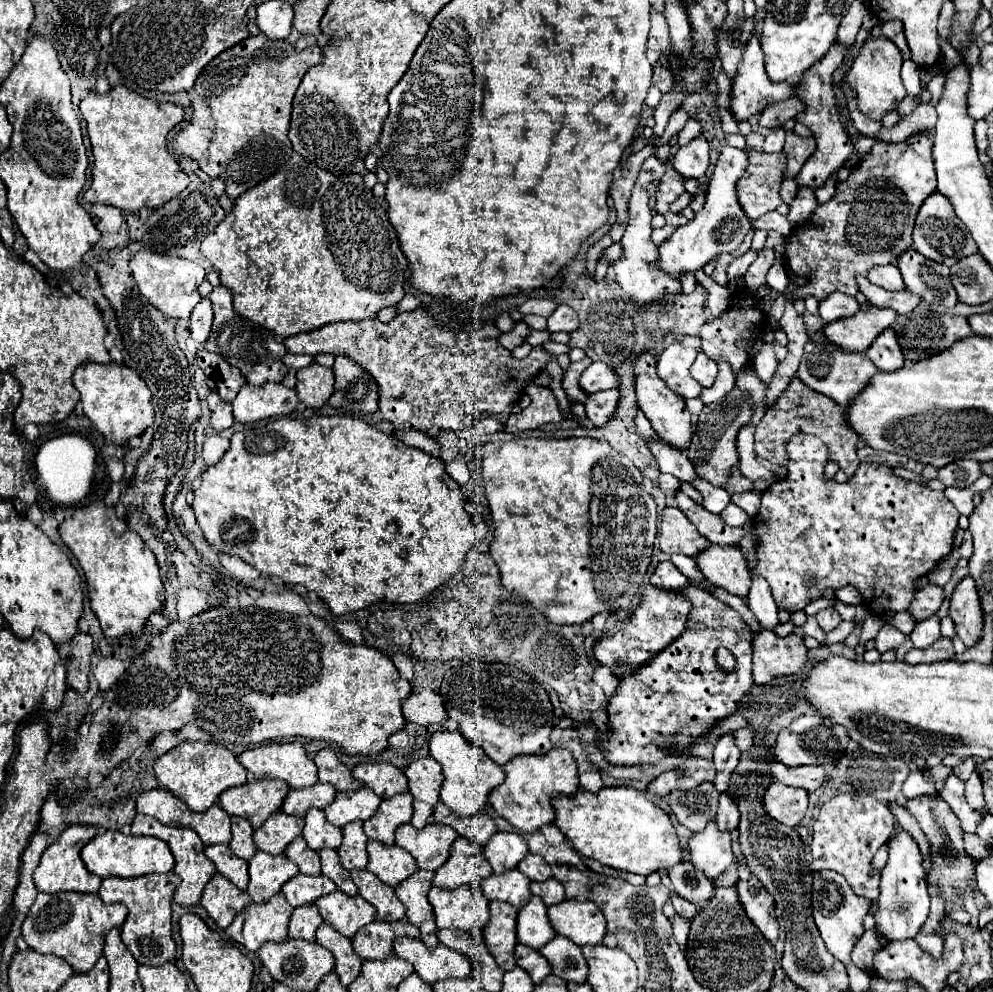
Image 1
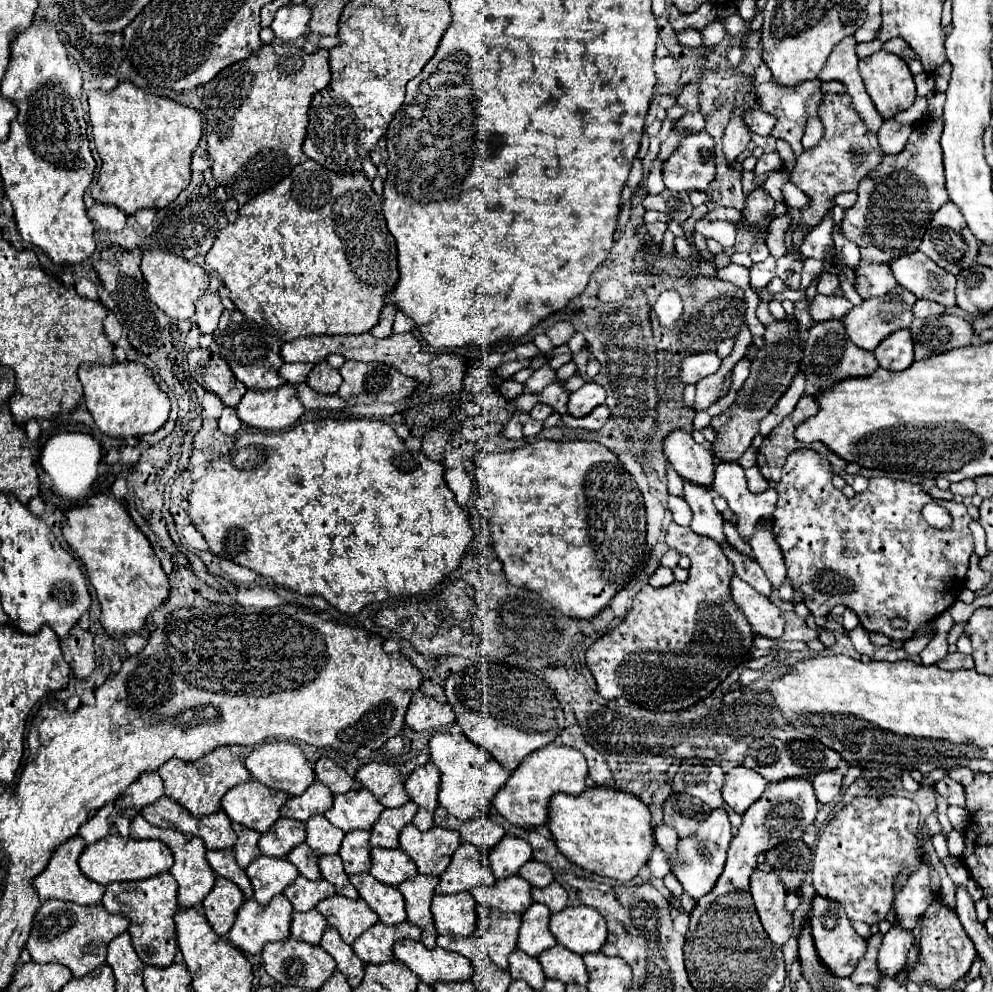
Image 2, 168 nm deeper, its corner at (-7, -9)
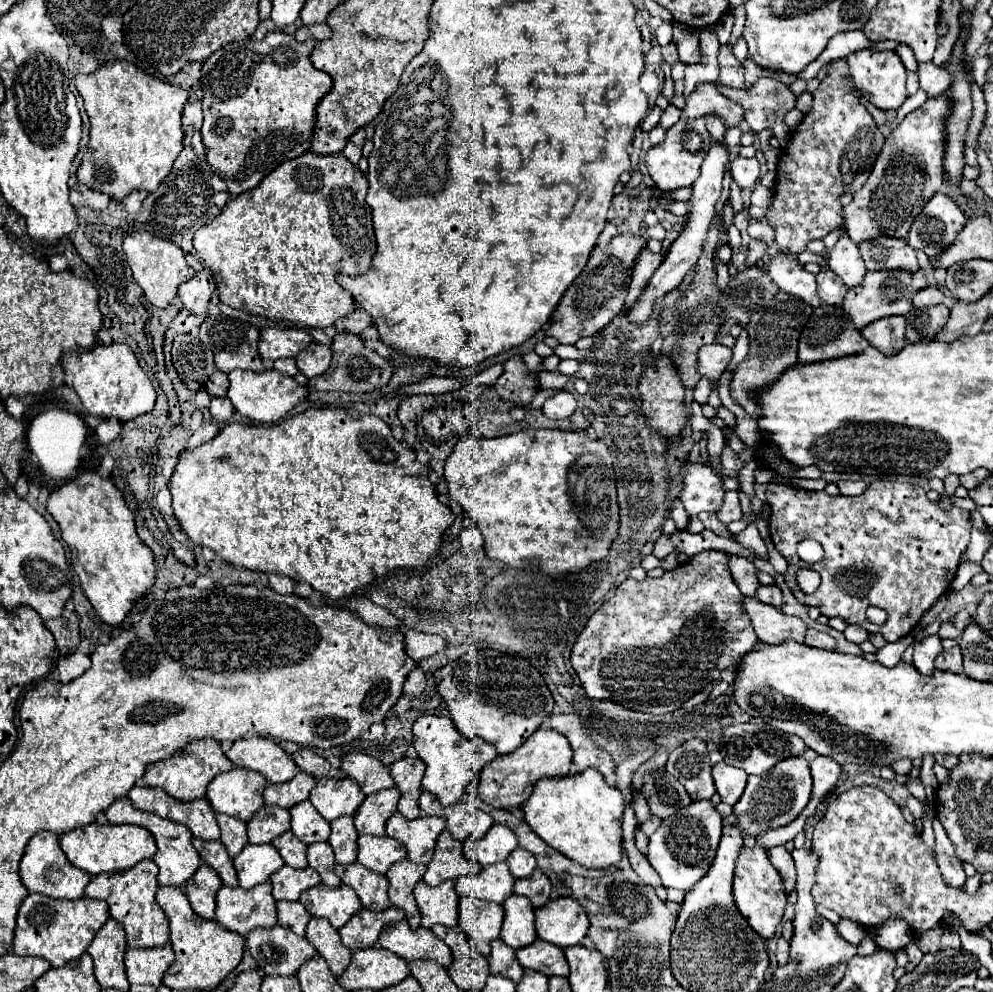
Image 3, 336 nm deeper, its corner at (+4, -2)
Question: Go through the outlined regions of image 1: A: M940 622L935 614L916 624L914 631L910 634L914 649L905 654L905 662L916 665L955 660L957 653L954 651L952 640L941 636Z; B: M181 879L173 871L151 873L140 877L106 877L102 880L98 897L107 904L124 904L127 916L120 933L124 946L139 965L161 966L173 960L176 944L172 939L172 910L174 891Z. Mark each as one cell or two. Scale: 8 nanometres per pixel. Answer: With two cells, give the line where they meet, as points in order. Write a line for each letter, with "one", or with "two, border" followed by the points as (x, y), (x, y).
A: two, border (941, 636), (925, 648), (914, 648)
B: one

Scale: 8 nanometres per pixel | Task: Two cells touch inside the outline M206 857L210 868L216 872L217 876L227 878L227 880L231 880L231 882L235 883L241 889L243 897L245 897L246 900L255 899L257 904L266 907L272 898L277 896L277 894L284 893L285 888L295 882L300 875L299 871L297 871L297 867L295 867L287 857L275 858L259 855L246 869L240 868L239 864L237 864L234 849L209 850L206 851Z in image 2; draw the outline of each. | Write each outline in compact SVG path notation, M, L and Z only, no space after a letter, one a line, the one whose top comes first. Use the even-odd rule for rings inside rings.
M234 849L209 850L206 851L206 857L210 868L216 872L217 876L235 883L241 889L246 900L254 899L253 887L245 869L240 868L237 864Z
M259 855L247 866L245 873L253 887L255 902L266 907L272 898L284 893L285 888L300 875L297 867L287 857L275 858L265 855Z

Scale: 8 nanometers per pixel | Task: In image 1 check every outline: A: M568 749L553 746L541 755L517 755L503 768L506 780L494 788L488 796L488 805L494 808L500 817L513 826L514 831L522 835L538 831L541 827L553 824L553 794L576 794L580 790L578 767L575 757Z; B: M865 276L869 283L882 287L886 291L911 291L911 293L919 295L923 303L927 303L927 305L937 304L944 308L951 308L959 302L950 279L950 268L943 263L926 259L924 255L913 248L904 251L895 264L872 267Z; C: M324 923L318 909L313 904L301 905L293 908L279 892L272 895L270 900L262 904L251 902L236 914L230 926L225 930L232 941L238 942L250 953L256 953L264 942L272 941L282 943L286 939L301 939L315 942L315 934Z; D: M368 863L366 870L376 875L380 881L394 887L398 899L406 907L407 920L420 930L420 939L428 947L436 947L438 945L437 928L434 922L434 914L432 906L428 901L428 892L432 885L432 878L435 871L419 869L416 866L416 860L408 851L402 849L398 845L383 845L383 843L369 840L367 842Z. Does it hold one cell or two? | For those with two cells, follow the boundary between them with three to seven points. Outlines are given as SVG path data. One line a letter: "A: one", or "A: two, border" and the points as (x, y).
A: one
B: two, border (895, 264), (900, 277), (905, 289)
C: two, border (294, 908), (287, 925), (287, 935), (289, 937)
D: two, border (418, 869), (406, 877), (394, 887)

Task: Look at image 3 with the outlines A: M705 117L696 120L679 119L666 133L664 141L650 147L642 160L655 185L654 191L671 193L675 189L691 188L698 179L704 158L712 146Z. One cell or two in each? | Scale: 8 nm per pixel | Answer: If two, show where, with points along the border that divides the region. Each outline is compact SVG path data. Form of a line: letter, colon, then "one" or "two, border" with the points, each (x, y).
A: one

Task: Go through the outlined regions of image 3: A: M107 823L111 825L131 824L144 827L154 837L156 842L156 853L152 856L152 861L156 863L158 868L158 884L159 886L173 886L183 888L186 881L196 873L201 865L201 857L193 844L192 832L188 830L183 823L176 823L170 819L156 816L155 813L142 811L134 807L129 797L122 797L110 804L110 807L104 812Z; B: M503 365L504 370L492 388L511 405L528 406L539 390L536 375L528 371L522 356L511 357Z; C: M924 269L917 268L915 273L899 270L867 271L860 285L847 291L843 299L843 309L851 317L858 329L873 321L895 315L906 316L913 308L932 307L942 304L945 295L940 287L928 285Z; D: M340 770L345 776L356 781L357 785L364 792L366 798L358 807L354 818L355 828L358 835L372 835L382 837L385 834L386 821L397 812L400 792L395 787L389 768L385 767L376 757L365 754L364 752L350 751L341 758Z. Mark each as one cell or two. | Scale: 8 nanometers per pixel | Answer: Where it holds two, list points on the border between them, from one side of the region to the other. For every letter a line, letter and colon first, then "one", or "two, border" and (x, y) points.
A: one
B: one
C: two, border (929, 285), (921, 288), (912, 296), (913, 307)
D: two, border (394, 787), (383, 788), (367, 795)

